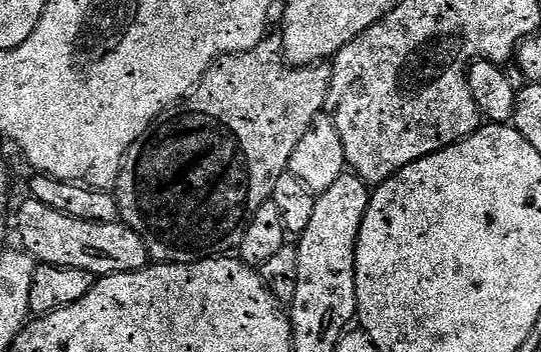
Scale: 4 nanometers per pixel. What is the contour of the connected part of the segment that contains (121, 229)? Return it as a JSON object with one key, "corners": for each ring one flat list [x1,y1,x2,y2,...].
{"corners":[[29,196,21,207,16,207,17,230,21,233,20,245,46,266,69,267,86,270,94,276,126,274,144,270,151,262,151,246,144,242,121,220,115,222,92,222,73,218]]}

